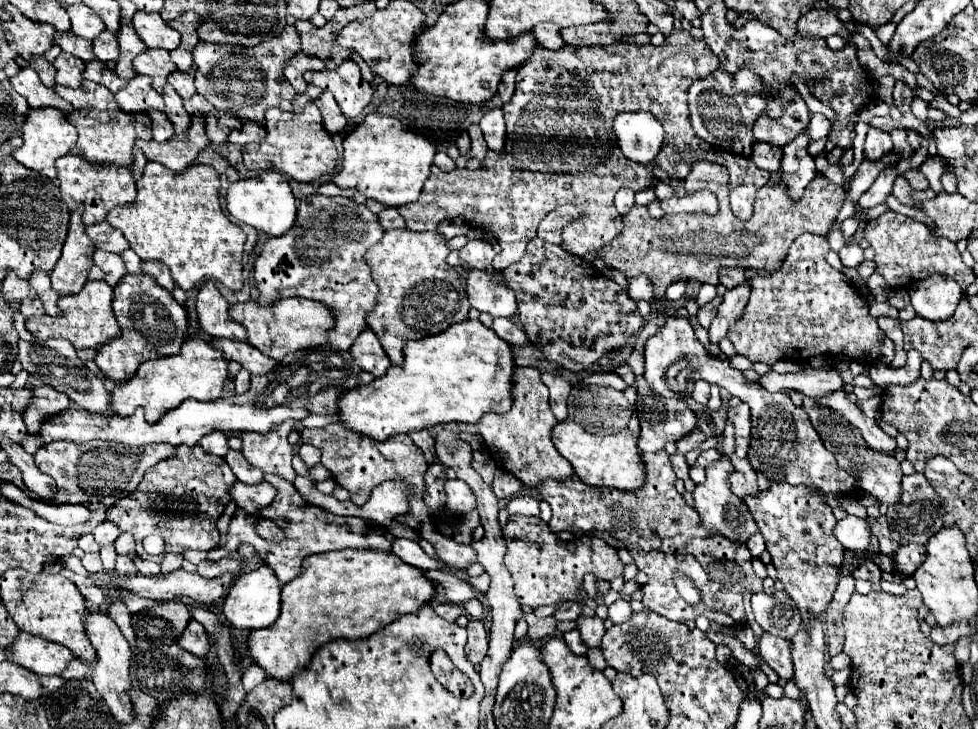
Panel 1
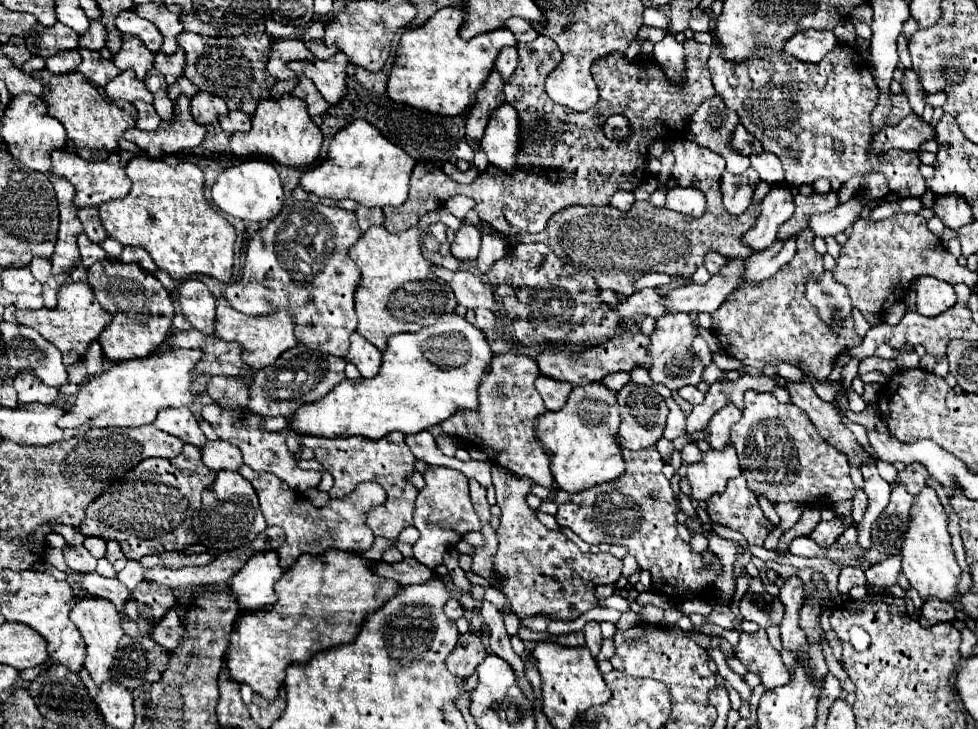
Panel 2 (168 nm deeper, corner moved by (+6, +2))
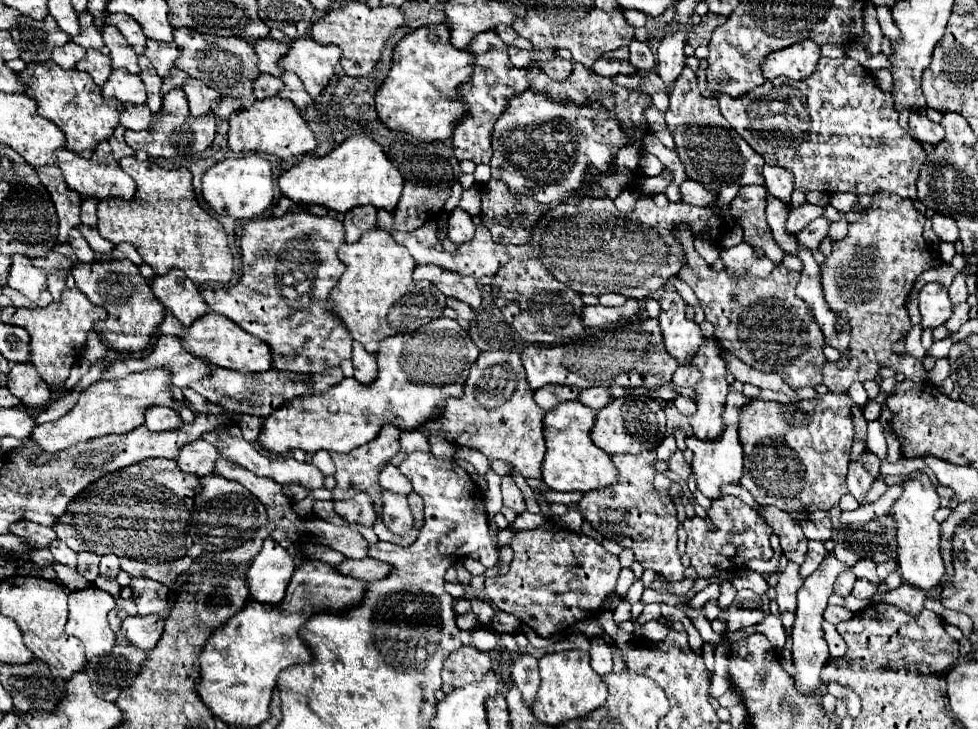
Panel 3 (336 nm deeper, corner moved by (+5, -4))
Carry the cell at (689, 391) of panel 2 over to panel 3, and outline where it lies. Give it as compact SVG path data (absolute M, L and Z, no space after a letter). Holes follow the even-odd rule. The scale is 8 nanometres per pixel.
M676 397L672 403L674 403L674 407L676 407L682 415L694 415L694 413L696 413L696 403L694 403L694 399L690 399L690 397Z

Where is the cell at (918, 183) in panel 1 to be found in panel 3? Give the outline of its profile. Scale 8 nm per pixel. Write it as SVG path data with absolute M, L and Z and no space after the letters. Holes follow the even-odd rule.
M820 57L818 71L814 71L802 85L798 83L798 89L794 85L784 85L776 87L776 93L748 93L738 99L722 95L718 97L718 101L722 117L756 153L764 157L766 165L782 167L794 173L796 191L860 195L886 191L896 193L904 199L916 199L916 179L920 167L926 161L926 153L916 139L900 129L898 113L894 109L890 93L878 89L872 73L850 57Z

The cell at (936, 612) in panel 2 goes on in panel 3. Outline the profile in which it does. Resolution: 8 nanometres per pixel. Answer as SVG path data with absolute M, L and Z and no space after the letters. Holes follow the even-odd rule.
M902 583L898 589L884 593L884 597L882 597L882 603L888 603L888 605L892 603L898 609L912 613L912 615L918 615L924 609L924 601L926 601L924 591L914 589L912 585L906 585L906 583Z

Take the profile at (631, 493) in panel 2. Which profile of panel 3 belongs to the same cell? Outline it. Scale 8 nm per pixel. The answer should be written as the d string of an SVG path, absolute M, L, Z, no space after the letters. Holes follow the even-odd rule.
M654 451L638 455L614 455L612 463L616 463L618 469L618 483L586 493L584 499L578 503L578 511L602 537L614 539L622 547L630 547L636 555L636 561L644 569L654 569L668 581L680 581L684 579L684 565L677 552L677 510L672 499L668 495L658 495L654 485L650 483L656 475L652 467L654 461Z

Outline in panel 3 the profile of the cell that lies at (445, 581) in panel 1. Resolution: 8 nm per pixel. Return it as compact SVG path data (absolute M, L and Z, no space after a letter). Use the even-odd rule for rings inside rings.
M370 557L344 559L336 569L338 569L338 573L360 579L360 581L378 581L390 573L390 565L384 565L382 561L376 561Z

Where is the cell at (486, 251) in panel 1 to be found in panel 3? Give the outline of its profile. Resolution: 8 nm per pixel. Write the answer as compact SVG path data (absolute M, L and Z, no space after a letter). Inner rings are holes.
M456 207L454 211L450 211L450 217L448 217L448 239L456 245L462 245L462 243L468 243L472 237L474 237L474 229L476 225L472 223L472 217Z

